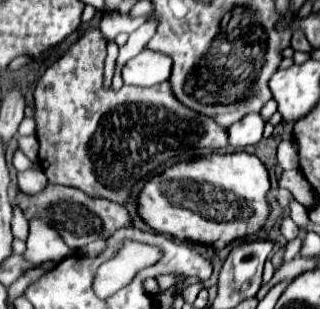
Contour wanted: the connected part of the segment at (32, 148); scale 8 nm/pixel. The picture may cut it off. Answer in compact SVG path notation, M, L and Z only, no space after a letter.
M36 135L23 136L18 139L19 149L32 161L38 160L39 143Z

